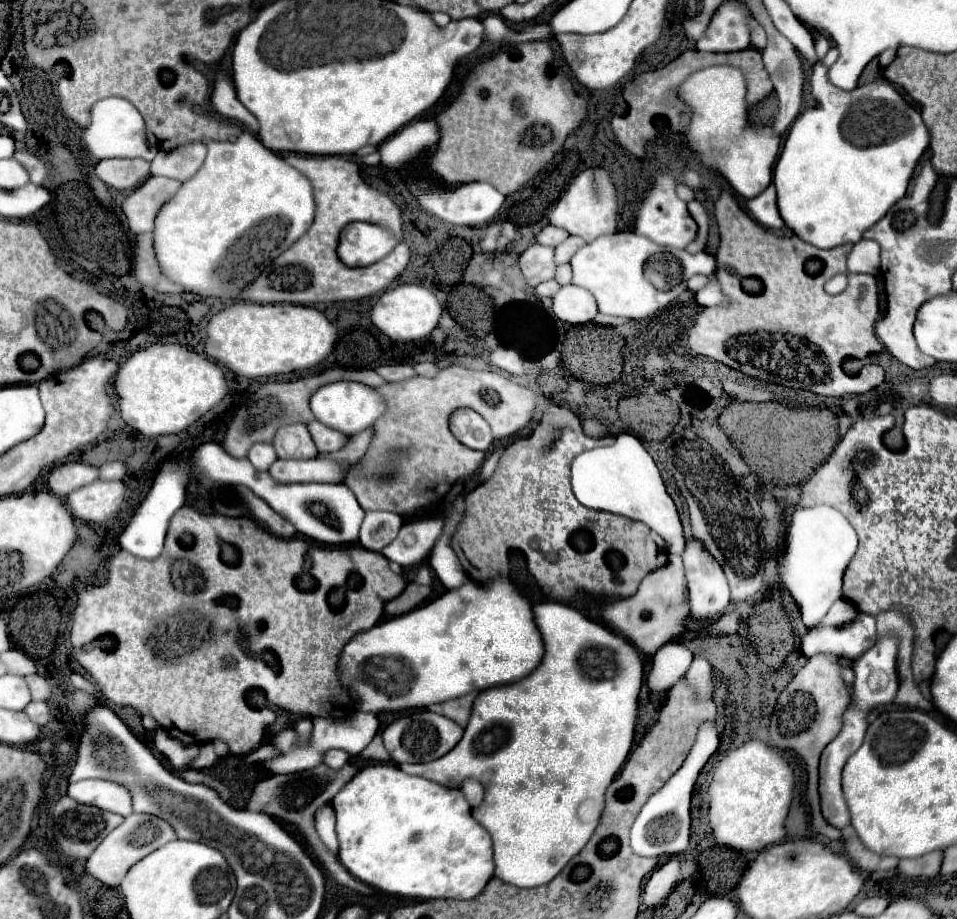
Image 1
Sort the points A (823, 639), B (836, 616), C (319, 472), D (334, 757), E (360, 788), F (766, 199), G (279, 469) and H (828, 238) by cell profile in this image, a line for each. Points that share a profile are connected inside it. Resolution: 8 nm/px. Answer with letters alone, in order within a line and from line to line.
A
B
C G
D
E
F
H

